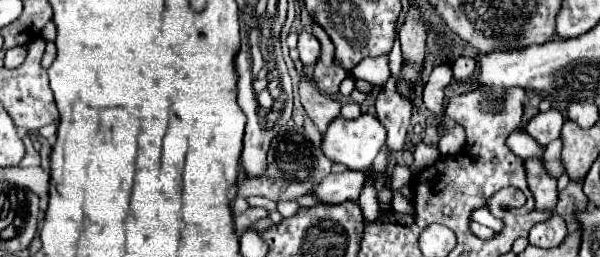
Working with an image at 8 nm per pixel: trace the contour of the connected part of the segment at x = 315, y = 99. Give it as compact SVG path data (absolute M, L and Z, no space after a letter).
M296 62L296 70L300 72L302 80L300 80L300 98L302 98L302 106L306 110L306 114L312 118L314 124L318 124L318 130L324 134L328 124L332 122L334 116L340 114L340 102L326 98L324 94L320 94L320 90L314 86L314 82L308 82L302 74L302 62Z

